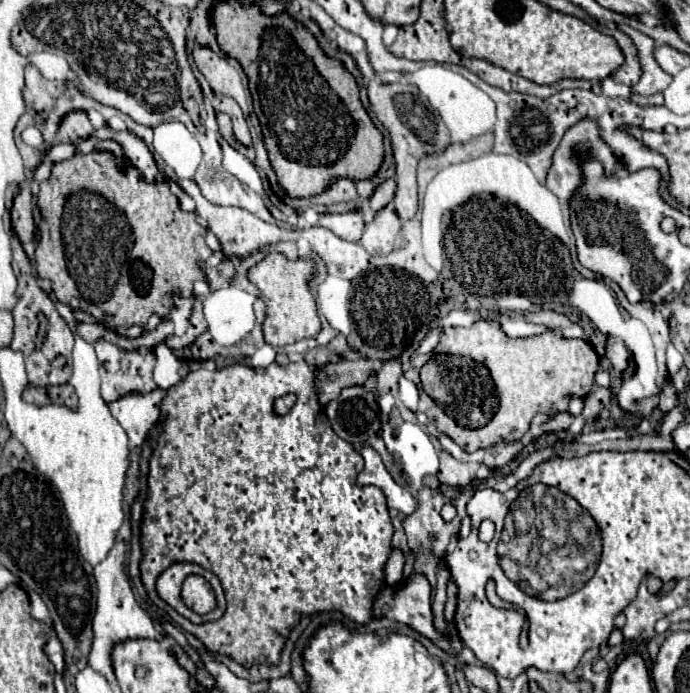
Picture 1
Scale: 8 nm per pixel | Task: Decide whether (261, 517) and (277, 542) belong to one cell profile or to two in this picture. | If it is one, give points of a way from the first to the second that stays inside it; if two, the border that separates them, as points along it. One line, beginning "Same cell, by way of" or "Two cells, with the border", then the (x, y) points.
Same cell, by way of (273, 538)

